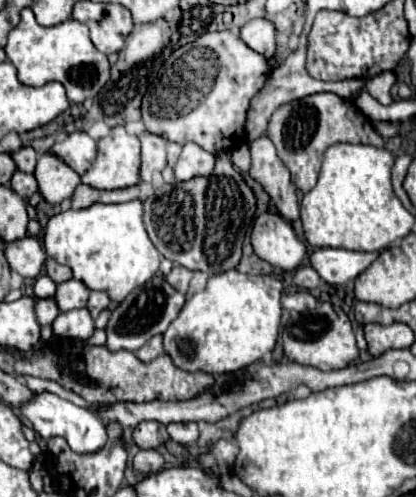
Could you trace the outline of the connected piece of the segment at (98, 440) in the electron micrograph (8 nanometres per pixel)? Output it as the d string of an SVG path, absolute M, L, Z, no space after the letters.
M39 393L35 395L35 399L27 405L21 407L23 415L31 421L33 429L43 437L43 439L51 439L55 435L67 439L69 447L75 453L97 453L99 449L103 449L103 445L107 443L107 429L105 425L87 409L77 407L53 393Z

